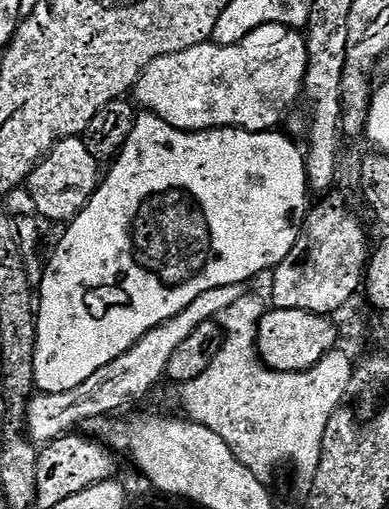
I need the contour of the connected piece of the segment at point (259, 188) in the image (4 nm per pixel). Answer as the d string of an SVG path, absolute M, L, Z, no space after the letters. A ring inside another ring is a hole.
M153 110L143 111L141 114L135 115L134 125L132 126L132 134L128 136L128 142L124 142L122 151L118 153L116 159L109 165L110 173L105 173L104 179L99 183L94 196L84 206L84 210L80 210L73 220L65 225L66 233L58 240L58 245L54 248L54 253L50 256L50 261L45 261L43 270L43 280L40 285L40 291L36 296L36 311L38 320L38 341L35 344L35 382L34 387L39 393L44 392L63 392L64 390L72 390L72 386L80 386L80 382L85 382L88 378L92 378L92 374L96 374L96 370L100 370L102 366L108 366L108 362L112 362L116 358L120 358L120 354L128 351L134 343L140 338L144 338L144 334L148 334L148 330L152 330L156 326L160 326L164 322L171 320L176 314L180 314L188 306L192 306L192 302L196 302L196 298L200 298L200 294L204 294L204 290L216 290L216 286L232 286L233 284L245 285L246 280L250 280L253 276L258 276L261 272L269 273L278 267L278 263L288 254L288 250L292 250L292 246L296 246L300 225L305 221L308 215L308 203L306 204L306 196L308 197L308 185L306 183L306 158L301 147L297 148L292 141L286 136L281 136L281 131L271 130L269 132L245 132L243 128L209 128L207 132L185 132L176 126L172 126L168 122L164 122L164 118L160 118Z

